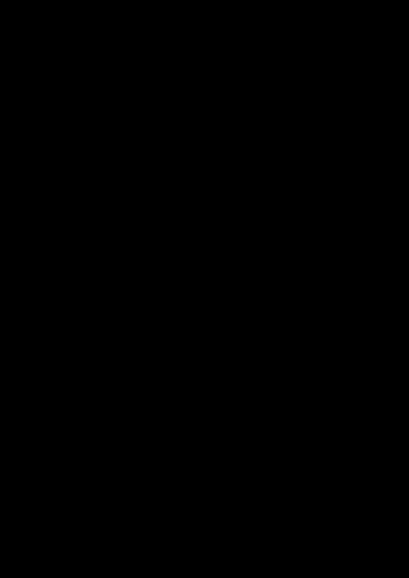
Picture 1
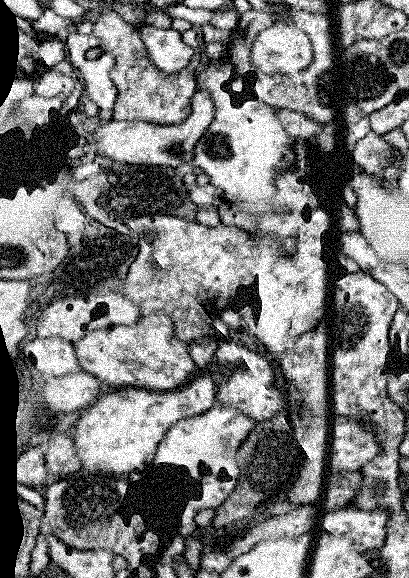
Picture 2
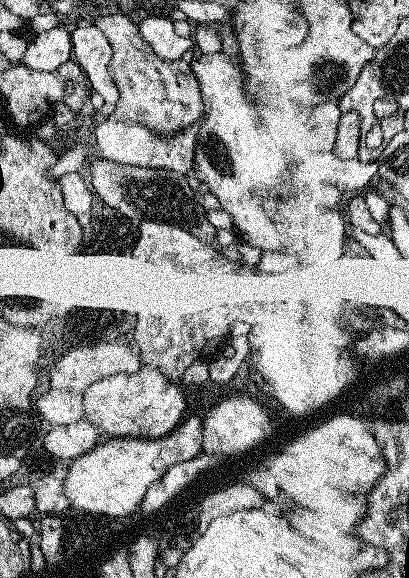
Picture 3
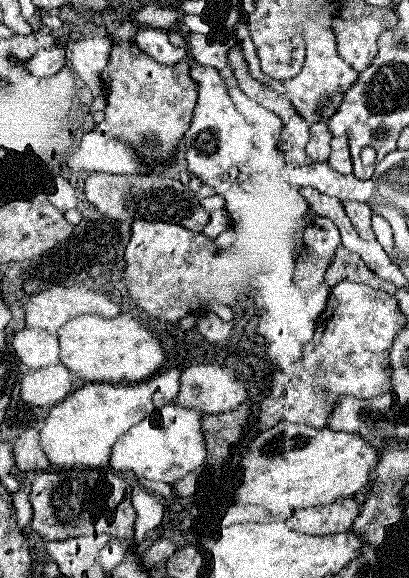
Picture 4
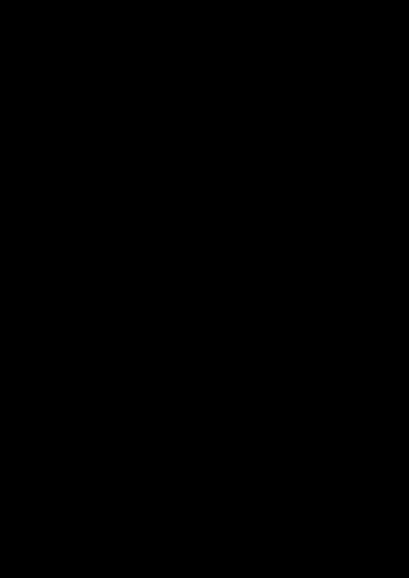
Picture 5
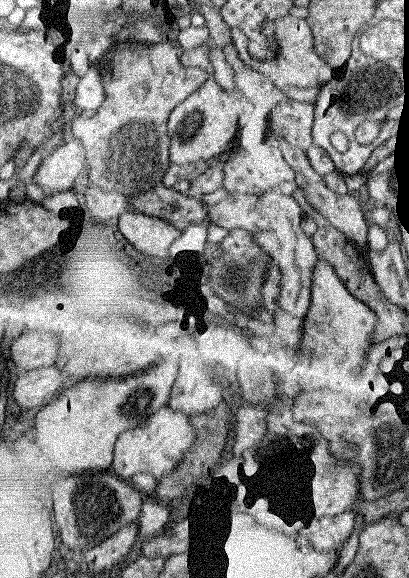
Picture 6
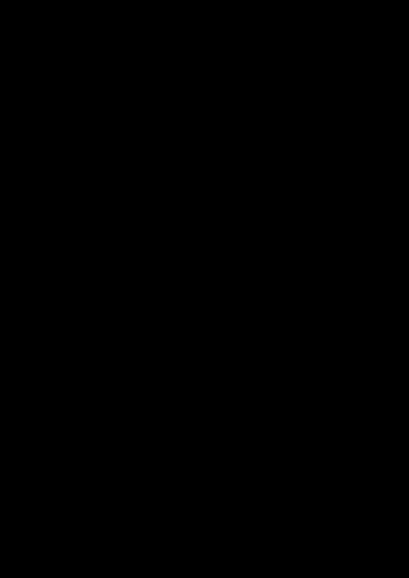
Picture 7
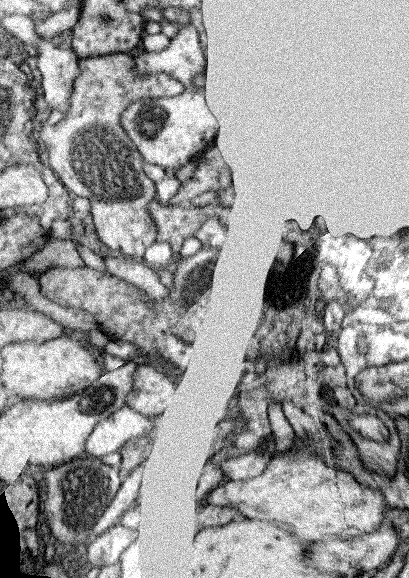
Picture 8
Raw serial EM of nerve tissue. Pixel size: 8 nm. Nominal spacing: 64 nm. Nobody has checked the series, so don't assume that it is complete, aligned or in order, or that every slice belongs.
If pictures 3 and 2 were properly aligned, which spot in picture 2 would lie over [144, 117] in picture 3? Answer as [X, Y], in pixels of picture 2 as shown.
[137, 120]

